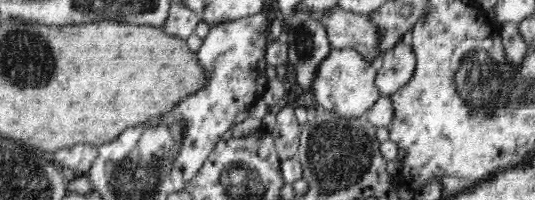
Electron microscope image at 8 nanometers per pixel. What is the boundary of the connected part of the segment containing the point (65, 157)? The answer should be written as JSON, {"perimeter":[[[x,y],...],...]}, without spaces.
{"perimeter":[[[84,143],[58,149],[52,156],[54,156],[53,163],[56,166],[70,168],[77,178],[88,174],[87,170],[93,165],[97,154],[97,146]]]}

